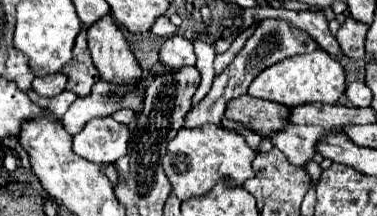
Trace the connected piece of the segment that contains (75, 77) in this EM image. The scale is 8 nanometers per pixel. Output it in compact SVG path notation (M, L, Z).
M82 29L76 37L74 43L74 57L72 61L62 69L62 73L68 77L66 89L74 91L78 97L86 97L92 89L92 85L100 79L98 69L94 67L90 59L90 49L88 49L88 39L86 39L86 29Z

